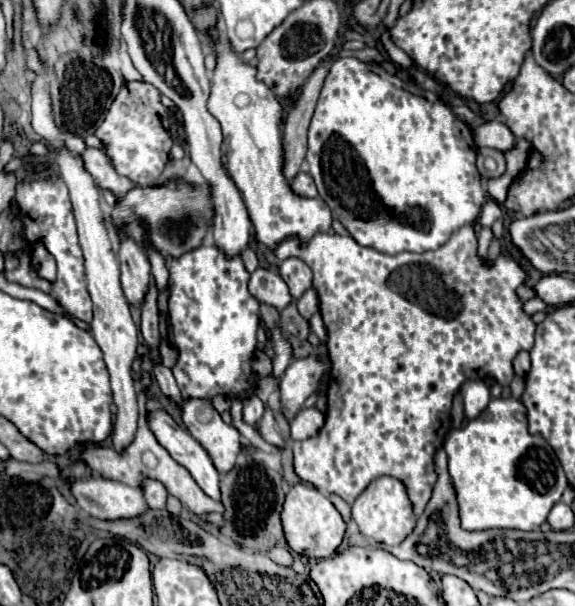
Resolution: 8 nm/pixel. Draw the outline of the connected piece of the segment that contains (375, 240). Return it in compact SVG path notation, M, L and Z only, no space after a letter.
M340 57L330 65L328 77L324 79L324 87L320 91L318 103L316 103L316 111L312 115L312 123L308 129L308 153L306 159L310 163L310 175L316 181L318 193L320 197L328 203L328 207L332 209L332 217L338 219L342 225L346 225L348 233L364 247L376 247L382 253L388 255L396 255L402 251L414 251L414 253L424 253L430 249L438 249L440 245L444 245L450 235L460 229L462 225L470 225L478 219L480 209L486 201L486 193L482 189L482 181L480 181L480 173L476 169L476 145L472 139L472 131L470 127L460 121L452 109L432 91L424 91L418 85L414 85L412 81L402 81L396 75L386 73L380 65L374 63L364 63L356 57Z

